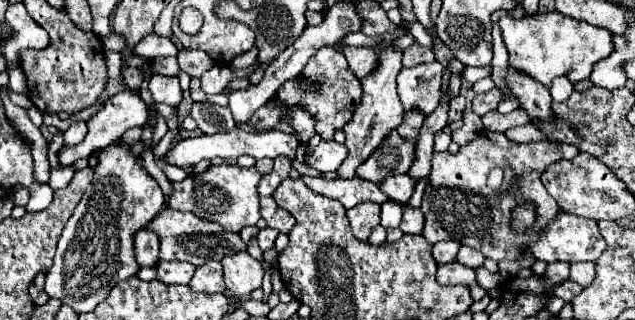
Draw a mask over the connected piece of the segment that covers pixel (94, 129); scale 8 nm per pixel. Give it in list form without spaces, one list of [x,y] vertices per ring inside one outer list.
[[[130,89],[120,91],[120,93],[116,93],[114,97],[110,97],[110,99],[106,101],[106,105],[88,121],[88,135],[86,135],[86,139],[84,139],[82,143],[74,145],[74,147],[64,147],[64,149],[60,151],[60,155],[58,155],[58,159],[60,159],[60,163],[62,163],[64,167],[70,167],[76,159],[88,159],[94,149],[100,149],[100,147],[116,141],[118,137],[122,137],[122,135],[124,135],[128,129],[132,129],[132,127],[142,127],[142,125],[146,125],[146,121],[148,121],[148,107],[146,107],[144,99],[140,97],[140,93],[130,91]]]

